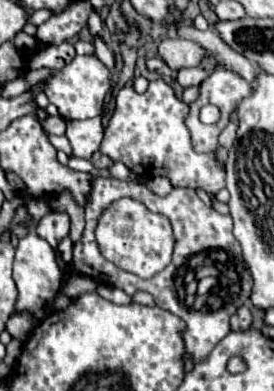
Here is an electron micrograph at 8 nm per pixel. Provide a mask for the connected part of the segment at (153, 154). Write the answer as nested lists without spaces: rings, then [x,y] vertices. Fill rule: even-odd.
[[[163,79],[151,81],[145,93],[137,93],[125,85],[115,97],[115,111],[105,129],[99,151],[113,161],[127,165],[139,179],[167,177],[173,187],[203,189],[215,195],[225,187],[225,167],[217,161],[217,151],[197,153],[191,143],[191,133],[185,125],[189,105],[183,103],[171,85]]]

